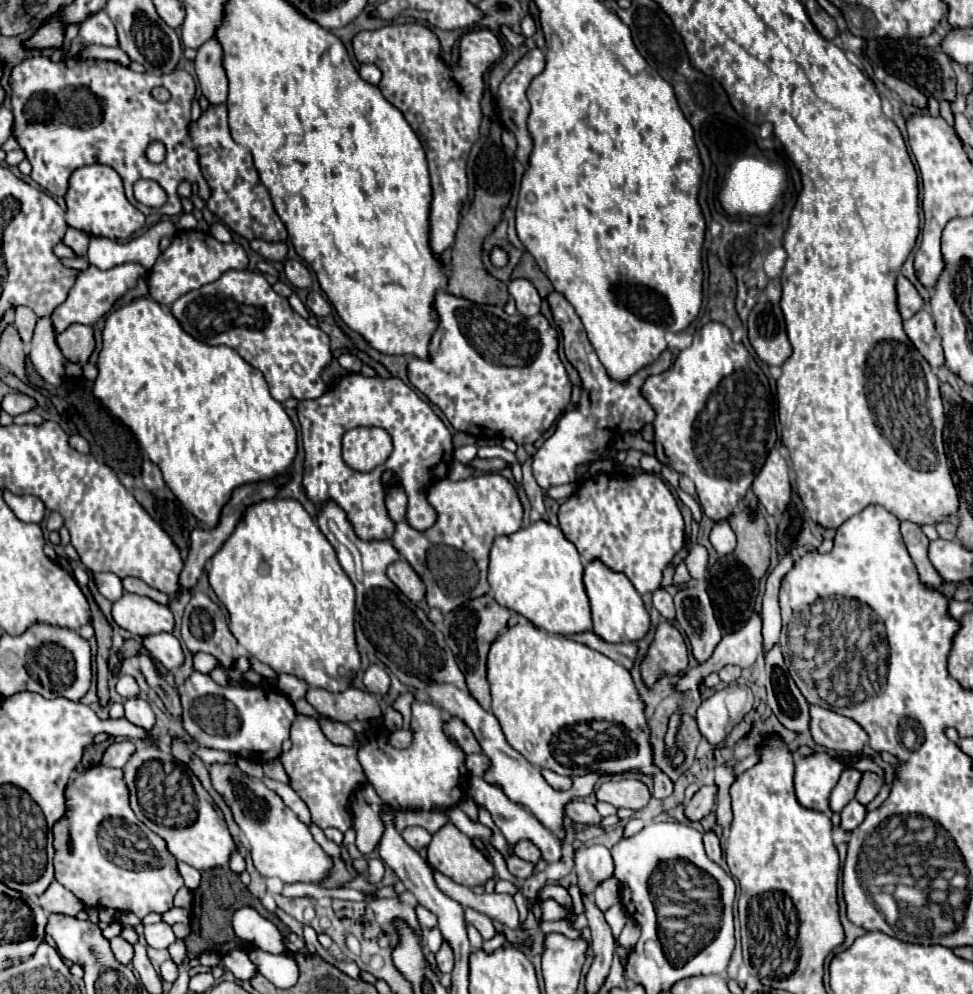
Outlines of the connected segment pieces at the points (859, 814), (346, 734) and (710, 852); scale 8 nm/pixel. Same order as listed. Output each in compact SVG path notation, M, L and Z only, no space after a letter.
M851 800L851 802L843 808L843 812L841 812L841 828L847 830L847 832L851 832L853 828L857 828L857 826L863 822L865 814L867 814L865 806L859 804L857 800Z
M319 720L323 734L329 738L329 742L337 746L355 746L355 732L341 722L329 722L329 720Z
M705 832L703 834L703 842L705 842L705 852L713 862L721 860L721 846L719 846L719 838L713 832Z

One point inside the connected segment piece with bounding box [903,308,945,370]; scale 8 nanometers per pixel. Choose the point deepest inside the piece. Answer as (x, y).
(921, 330)

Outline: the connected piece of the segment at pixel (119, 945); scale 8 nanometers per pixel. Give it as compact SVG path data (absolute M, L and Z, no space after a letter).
M117 936L117 938L113 938L111 940L111 950L113 950L113 954L115 954L115 958L121 962L121 964L129 964L131 962L131 958L133 958L133 946L129 944L129 942L125 942L121 936Z

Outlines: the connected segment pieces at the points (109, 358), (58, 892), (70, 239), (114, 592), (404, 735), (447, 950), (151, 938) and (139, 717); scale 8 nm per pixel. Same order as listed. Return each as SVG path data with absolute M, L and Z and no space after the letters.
M151 296L133 298L129 304L123 304L115 312L111 312L107 316L101 338L103 338L103 348L101 348L99 358L97 358L99 376L97 376L95 386L93 386L93 396L137 436L137 440L141 442L141 446L147 452L149 460L161 470L163 480L169 486L169 490L177 496L177 500L183 504L183 508L189 510L207 528L213 528L217 524L221 508L231 498L233 488L237 488L241 484L247 484L247 482L275 478L275 476L285 474L289 470L289 466L291 466L291 462L295 458L295 450L297 450L297 430L295 430L291 418L287 416L283 404L277 402L269 394L269 386L265 382L265 376L257 368L249 366L249 362L245 362L233 348L229 348L229 346L209 346L209 344L197 342L191 334L185 334L185 330L181 330L181 324L177 322L177 318L173 318L171 308L165 306L165 304L159 304Z
M53 882L45 890L45 894L41 894L41 906L47 914L73 914L73 916L77 916L85 908L83 902L73 892L63 888L59 882Z
M67 228L63 240L61 240L65 246L69 246L79 258L85 258L87 254L87 246L89 246L89 236L81 230L75 230L75 228Z
M97 572L93 574L93 580L97 584L97 590L111 602L115 602L117 598L121 598L123 588L119 588L119 576L111 574L111 572Z
M395 730L393 734L391 734L391 744L395 746L395 748L407 748L409 744L411 744L411 734L409 734L409 730Z
M443 940L443 944L441 944L439 952L435 954L435 958L437 958L437 968L441 972L451 972L451 968L453 968L453 950L451 950L449 942Z
M165 922L145 926L143 934L145 934L147 946L151 946L151 948L167 948L171 942L175 942L175 934L173 934L171 926L167 926Z
M129 698L125 702L125 718L145 730L151 730L155 724L155 714L153 714L149 702L145 702L141 698Z

